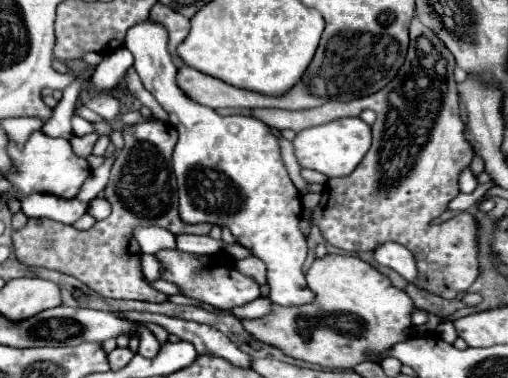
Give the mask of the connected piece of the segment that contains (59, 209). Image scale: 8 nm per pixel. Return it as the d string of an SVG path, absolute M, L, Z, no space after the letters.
M27 195L21 199L21 209L27 217L49 217L65 224L79 221L85 211L87 203L79 199L61 199L53 195Z

